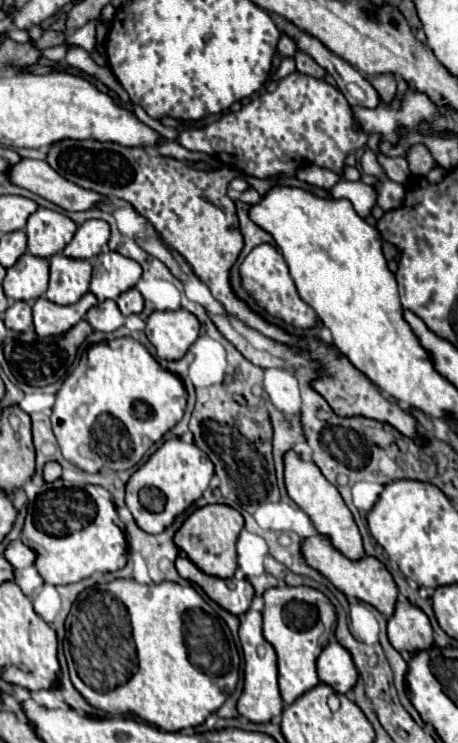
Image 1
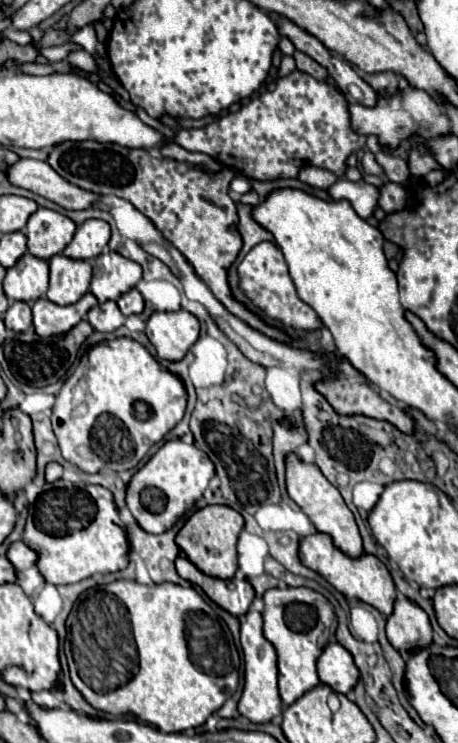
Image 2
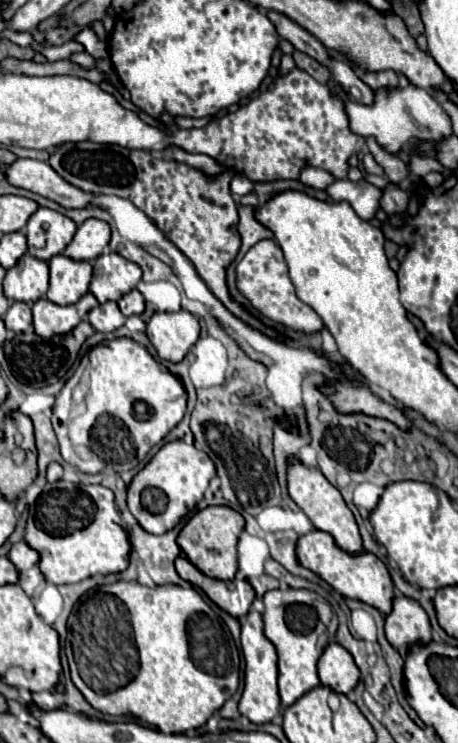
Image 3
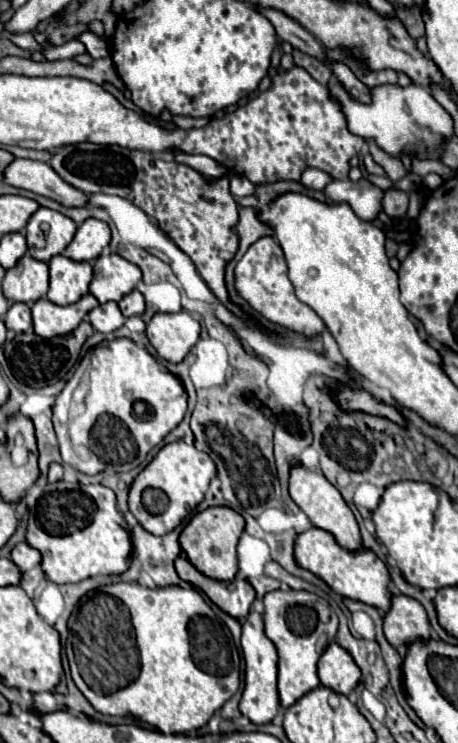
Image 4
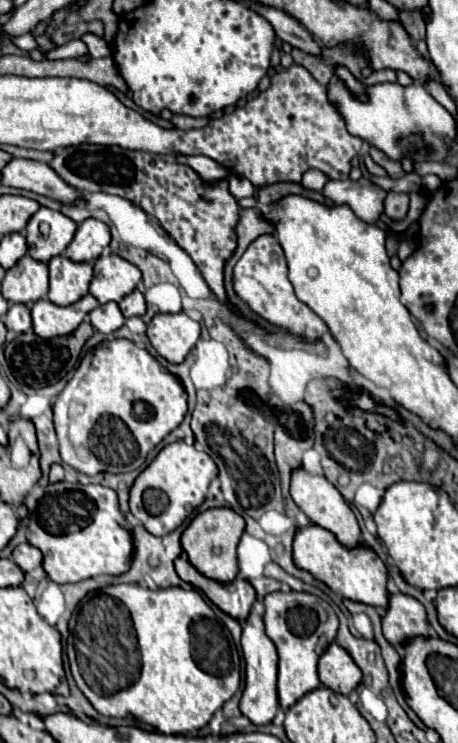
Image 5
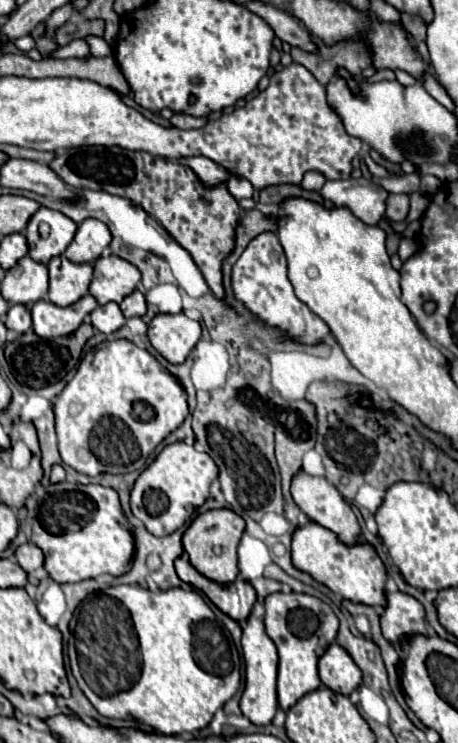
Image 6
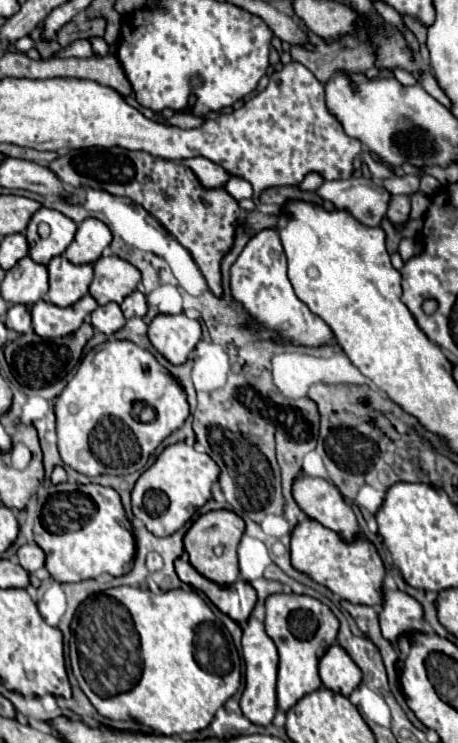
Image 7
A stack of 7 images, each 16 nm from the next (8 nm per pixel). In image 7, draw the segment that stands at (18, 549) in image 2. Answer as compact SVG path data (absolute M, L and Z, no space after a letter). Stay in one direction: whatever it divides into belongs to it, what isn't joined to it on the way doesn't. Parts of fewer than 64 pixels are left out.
M24 544L20 550L18 550L18 560L20 560L20 566L28 572L36 572L38 568L44 566L44 550L40 546L30 546L30 544Z

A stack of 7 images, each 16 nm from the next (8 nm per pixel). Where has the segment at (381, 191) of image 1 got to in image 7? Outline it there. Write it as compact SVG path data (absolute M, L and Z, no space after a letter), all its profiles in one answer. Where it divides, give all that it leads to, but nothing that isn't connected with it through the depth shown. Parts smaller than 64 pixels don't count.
M392 196L388 208L388 220L392 224L406 224L410 216L410 198L408 196Z

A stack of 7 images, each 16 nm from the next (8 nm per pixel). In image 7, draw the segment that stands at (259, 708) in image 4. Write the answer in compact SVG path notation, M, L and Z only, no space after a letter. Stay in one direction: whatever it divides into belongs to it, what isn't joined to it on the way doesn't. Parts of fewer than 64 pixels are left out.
M254 616L244 624L242 636L242 656L246 664L246 688L240 698L242 714L258 726L268 726L276 714L276 668L278 668L278 652L272 638L266 634L264 624L260 624Z

